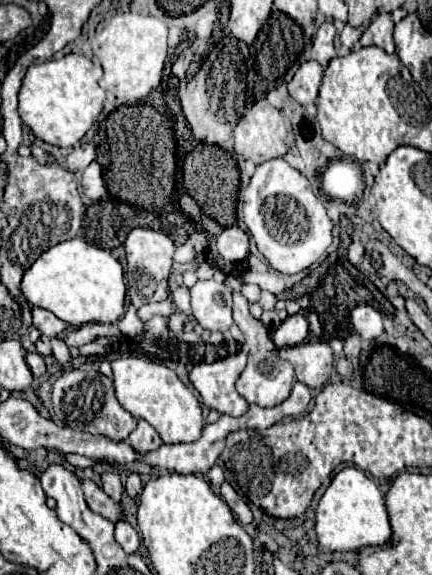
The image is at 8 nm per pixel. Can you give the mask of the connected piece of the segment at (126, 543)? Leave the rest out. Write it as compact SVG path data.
M118 521L116 523L116 541L122 545L122 549L126 553L136 553L138 543L140 543L136 529L128 521Z

